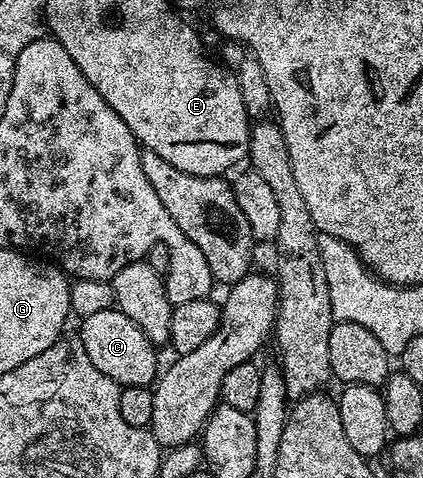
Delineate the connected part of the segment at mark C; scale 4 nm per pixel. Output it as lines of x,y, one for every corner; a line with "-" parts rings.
117,309
99,311
96,315
81,318
82,330
76,333
78,340
84,343
84,351
88,351
88,359
96,366
96,371
108,375
119,387
128,385
153,386
160,373
160,364
156,354
156,346
140,331
128,315

